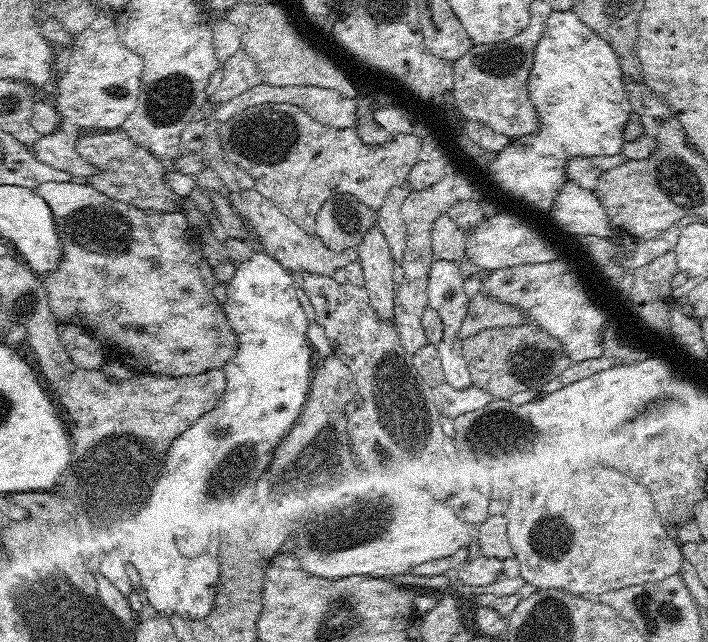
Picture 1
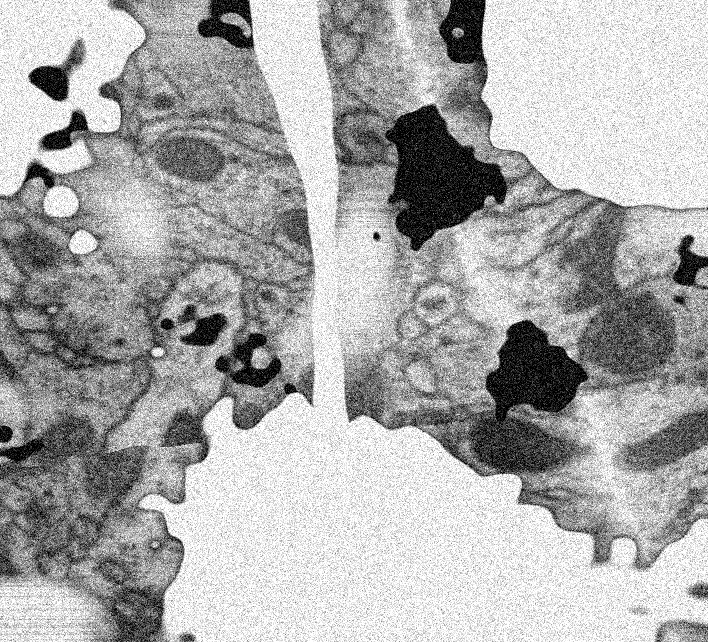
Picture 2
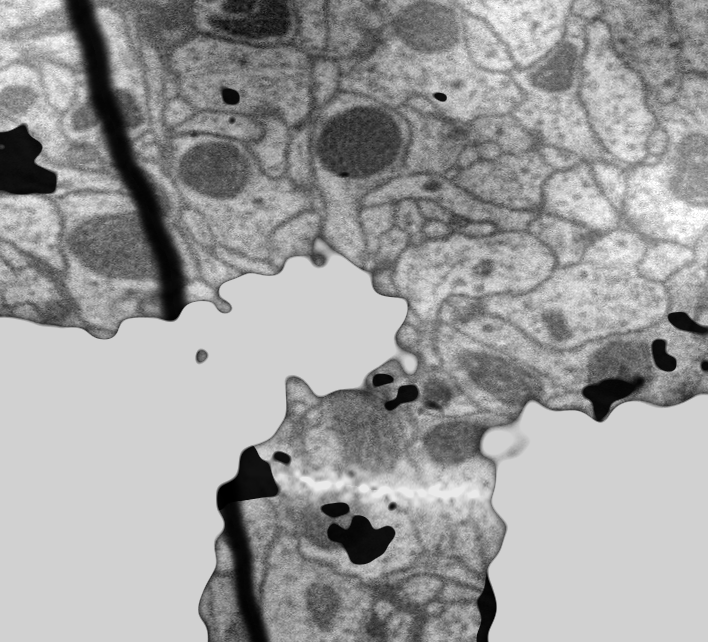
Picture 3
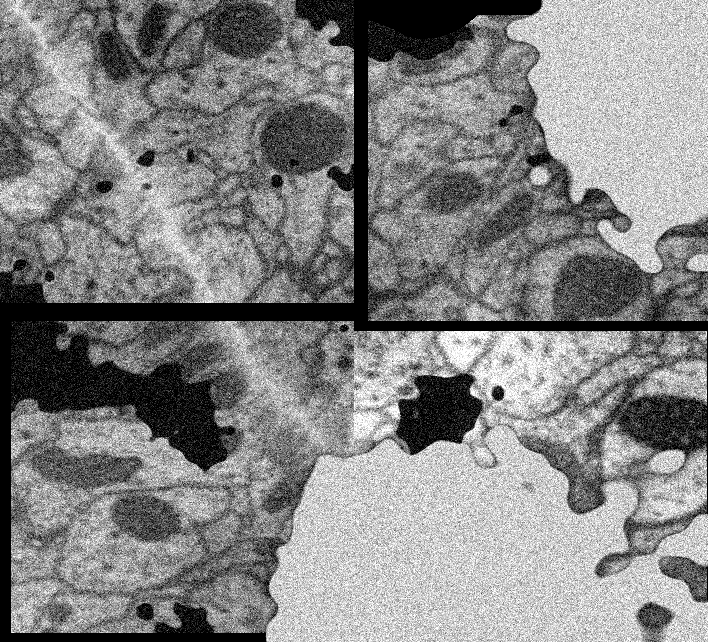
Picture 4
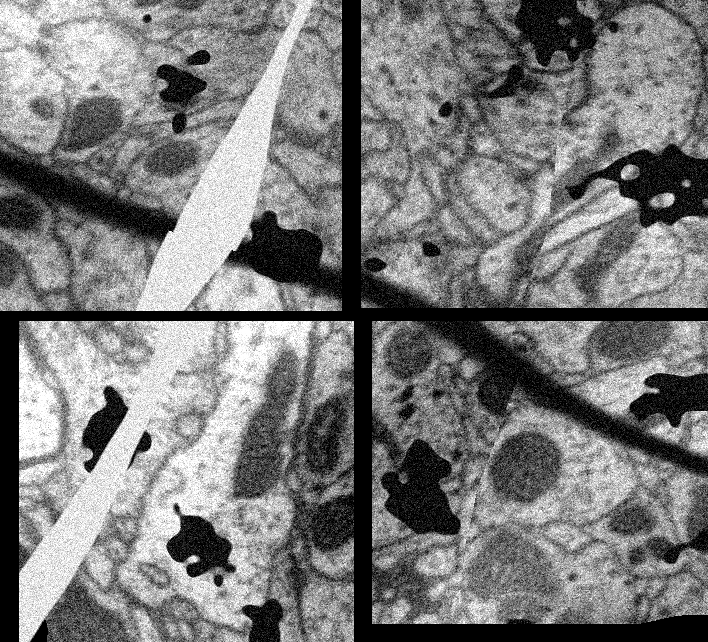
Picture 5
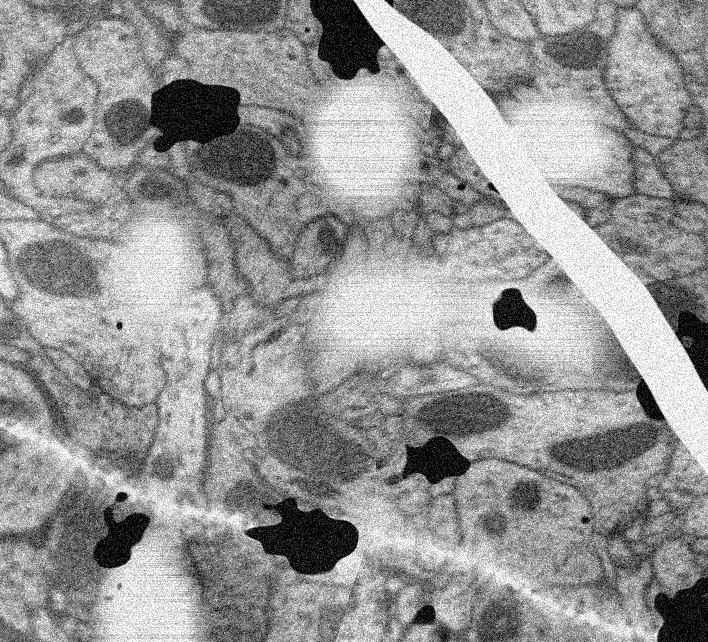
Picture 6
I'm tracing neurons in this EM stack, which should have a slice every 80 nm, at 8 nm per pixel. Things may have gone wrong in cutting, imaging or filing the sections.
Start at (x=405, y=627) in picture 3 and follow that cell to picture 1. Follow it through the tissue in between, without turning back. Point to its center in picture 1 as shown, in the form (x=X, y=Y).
(x=440, y=624)

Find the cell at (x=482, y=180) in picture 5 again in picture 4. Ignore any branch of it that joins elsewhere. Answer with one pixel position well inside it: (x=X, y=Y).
(x=163, y=179)

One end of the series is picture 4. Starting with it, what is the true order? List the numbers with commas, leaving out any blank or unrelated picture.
4, 3, 6, 1, 2, 5

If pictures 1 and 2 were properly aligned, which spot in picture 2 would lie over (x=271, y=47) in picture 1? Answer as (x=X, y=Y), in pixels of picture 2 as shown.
(x=187, y=82)

